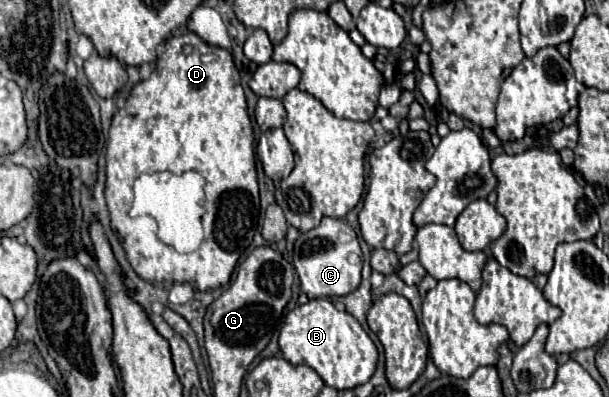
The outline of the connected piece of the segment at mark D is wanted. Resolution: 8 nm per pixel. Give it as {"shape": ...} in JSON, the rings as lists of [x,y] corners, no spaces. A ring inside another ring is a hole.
{"shape":[[[194,32],[170,36],[152,76],[138,82],[128,104],[114,114],[106,150],[110,226],[120,236],[128,262],[140,278],[152,284],[164,282],[164,286],[190,284],[198,292],[230,282],[238,258],[254,238],[260,216],[252,144],[254,132],[232,54],[206,44]],[[144,172],[146,176],[140,176]],[[170,208],[204,212],[204,240],[196,252],[178,254],[174,246],[162,244],[158,216],[166,216]]]}

